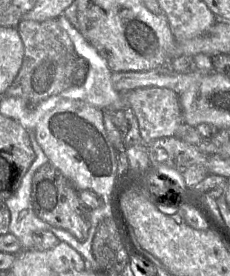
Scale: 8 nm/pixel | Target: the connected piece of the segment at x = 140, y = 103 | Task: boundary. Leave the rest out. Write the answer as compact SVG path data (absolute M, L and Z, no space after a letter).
M143 87L120 93L125 96L125 102L136 116L140 135L144 144L175 135L177 128L183 123L179 94L168 88Z

